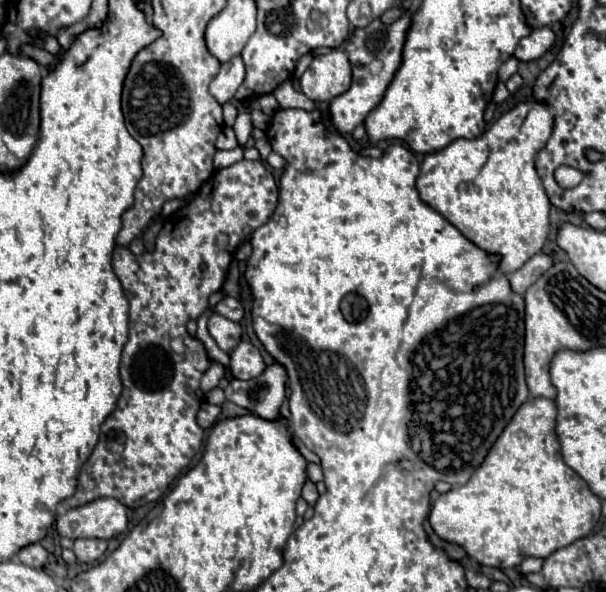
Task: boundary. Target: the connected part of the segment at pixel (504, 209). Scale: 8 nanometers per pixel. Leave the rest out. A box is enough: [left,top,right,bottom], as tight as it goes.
[417,102,553,274]

